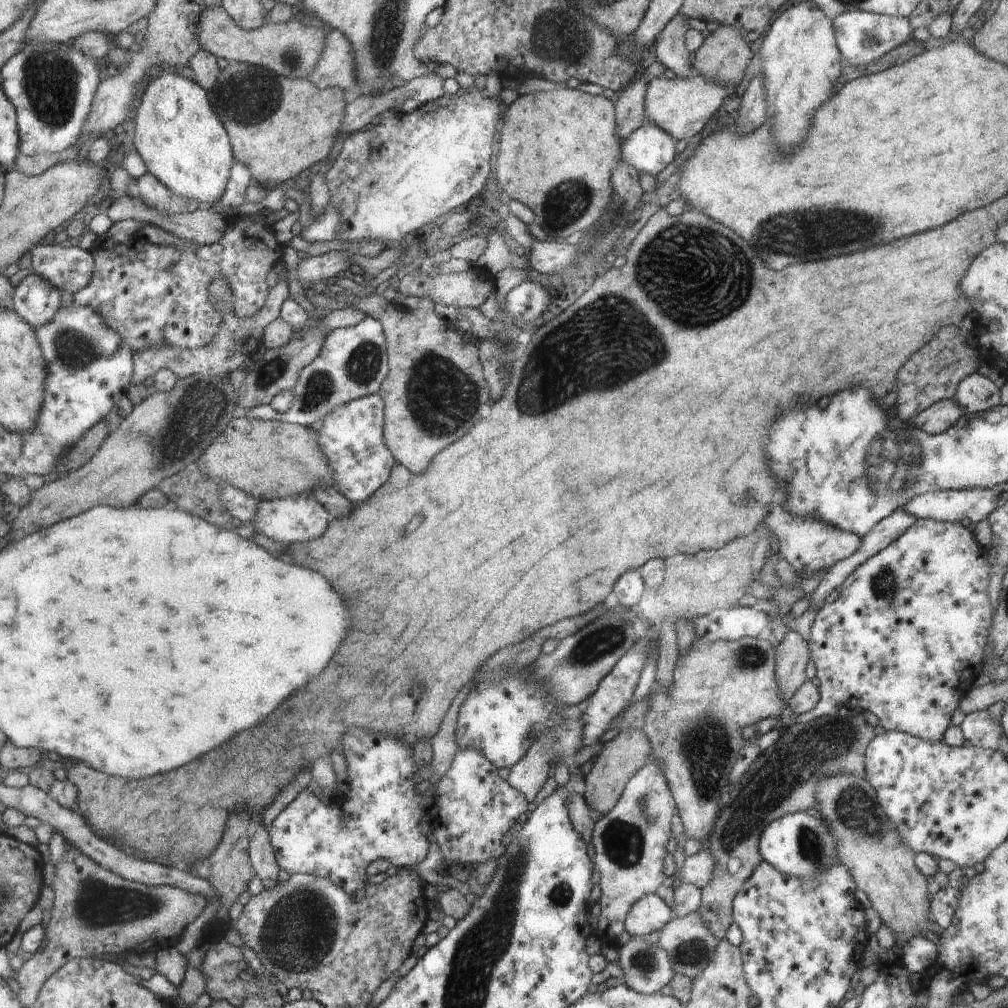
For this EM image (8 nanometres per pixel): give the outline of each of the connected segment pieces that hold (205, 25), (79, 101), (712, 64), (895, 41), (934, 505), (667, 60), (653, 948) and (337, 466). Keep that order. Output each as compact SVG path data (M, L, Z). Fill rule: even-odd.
M225 6L211 8L203 13L199 27L202 48L216 57L260 65L289 79L309 78L321 61L327 37L327 32L308 24L304 16L300 22L296 16L283 23L266 23L259 29L244 29L236 24Z
M36 41L3 66L7 95L19 110L25 155L58 155L79 144L93 113L100 85L100 59L83 53L71 41Z
M720 25L695 52L694 70L704 78L736 87L752 58L744 37L733 26Z
M848 11L839 14L832 22L835 27L835 42L838 44L844 65L876 63L884 54L906 43L912 34L911 22L907 17L879 15L866 11Z
M996 486L992 488L975 488L962 490L937 490L934 492L927 492L915 496L909 500L903 507L906 512L913 514L917 519L934 519L937 521L960 522L965 521L979 523L997 507L998 498L1006 487Z
M679 12L654 40L657 60L661 61L665 68L673 70L678 77L689 77L694 74L693 69L690 69L690 52L685 45L689 20L686 15Z
M632 937L619 948L619 965L624 974L620 980L623 984L642 994L654 994L670 984L676 974L668 953L656 944L647 943L643 937Z
M380 394L357 398L328 413L324 421L316 427L319 446L327 456L331 470L334 471L336 488L353 504L362 502L382 488L390 480L395 469L395 455L387 446L384 434L386 404L382 404Z

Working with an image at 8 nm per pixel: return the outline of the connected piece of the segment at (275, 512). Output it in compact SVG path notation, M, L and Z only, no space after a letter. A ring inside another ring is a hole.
M304 493L302 497L258 501L258 510L252 524L256 533L289 546L296 541L302 542L320 537L330 520L332 515L316 500L313 493Z

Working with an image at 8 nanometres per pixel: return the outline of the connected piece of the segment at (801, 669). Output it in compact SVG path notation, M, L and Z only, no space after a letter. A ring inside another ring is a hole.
M789 631L776 645L778 683L784 702L789 702L797 688L808 679L805 670L810 659L808 643L796 631Z

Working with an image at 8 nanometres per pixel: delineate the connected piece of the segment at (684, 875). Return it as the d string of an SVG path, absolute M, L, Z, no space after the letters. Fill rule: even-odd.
M702 849L694 855L686 856L684 865L671 877L670 883L678 879L682 883L690 883L701 890L712 882L717 867L717 860L710 849Z

